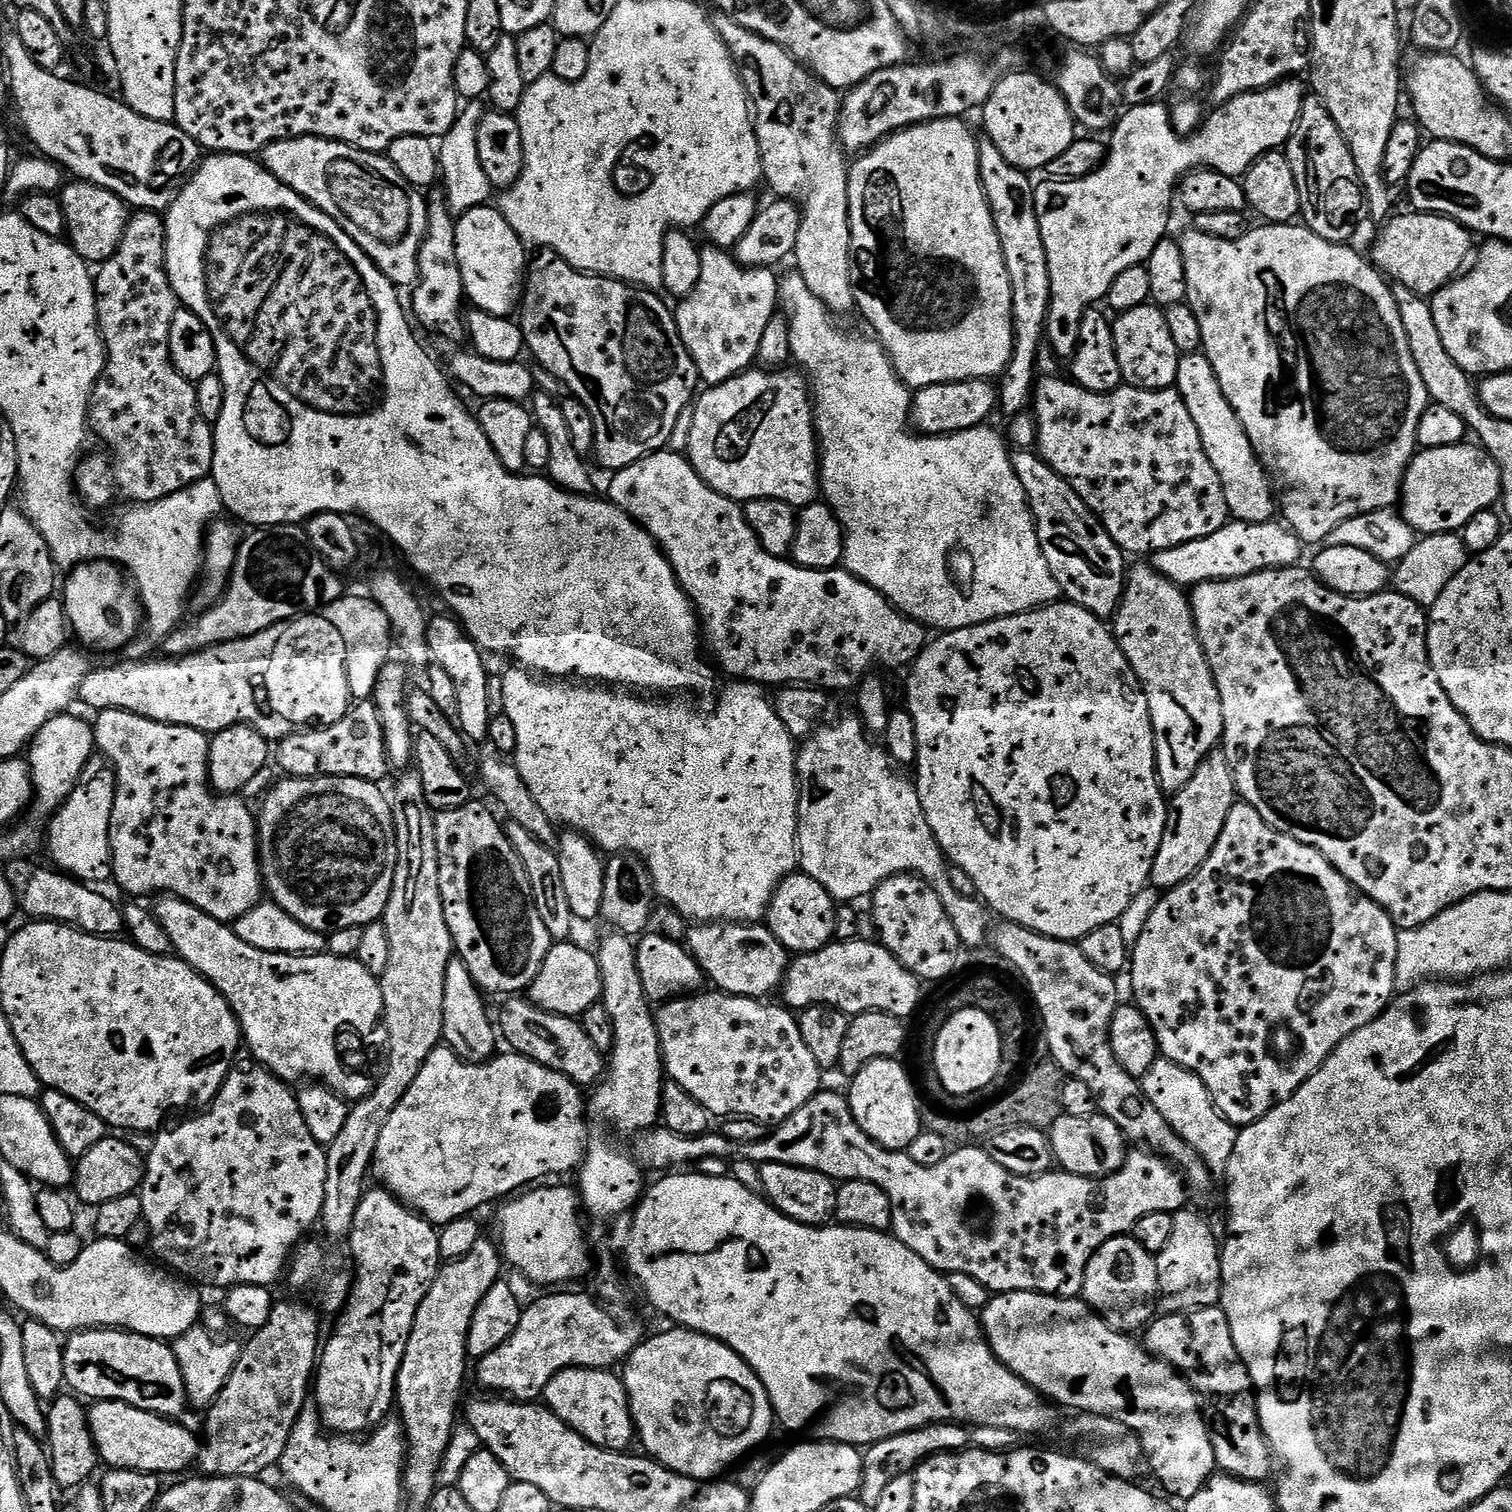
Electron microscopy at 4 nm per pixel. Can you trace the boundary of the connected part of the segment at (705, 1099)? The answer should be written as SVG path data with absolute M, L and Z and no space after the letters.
M706 991L671 999L655 1009L667 1079L682 1086L694 1102L702 1102L713 1118L757 1120L775 1126L794 1110L802 1110L821 1091L822 1070L806 1047L799 1019L779 1003Z

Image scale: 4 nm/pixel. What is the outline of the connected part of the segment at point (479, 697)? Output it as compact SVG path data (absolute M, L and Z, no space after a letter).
M451 614L436 617L433 615L429 619L428 644L432 655L431 663L436 668L440 667L452 683L452 692L456 695L455 723L469 741L487 741L493 716L490 714L489 676L483 666L481 649L468 637L463 623Z

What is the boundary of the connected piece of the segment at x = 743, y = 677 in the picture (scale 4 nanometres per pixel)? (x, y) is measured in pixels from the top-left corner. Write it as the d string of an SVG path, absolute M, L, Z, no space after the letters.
M668 451L653 452L651 456L619 469L613 475L616 477L606 496L651 534L670 562L682 590L692 599L707 651L710 656L712 651L711 659L723 675L725 672L732 676L728 678L740 682L811 686L832 693L859 688L864 677L875 669L872 668L875 664L907 669L916 663L930 640L925 625L905 616L878 590L843 567L819 572L802 568L791 559L772 556L758 542L754 530L750 530L743 507L715 492L693 470L687 455Z

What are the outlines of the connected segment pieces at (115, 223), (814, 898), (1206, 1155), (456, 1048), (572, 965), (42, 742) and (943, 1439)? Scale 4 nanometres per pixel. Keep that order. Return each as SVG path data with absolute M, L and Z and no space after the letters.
M86 180L65 183L58 193L58 199L62 214L66 214L64 231L67 243L90 266L105 264L114 254L114 250L118 250L122 234L126 234L129 205L122 198L118 198L118 194L97 184L89 184Z
M793 874L776 887L772 901L768 904L766 926L782 942L782 946L792 954L817 952L833 943L836 935L837 901L814 878L803 874Z
M1158 1058L1154 1066L1142 1077L1144 1085L1144 1097L1150 1102L1154 1102L1158 1114L1174 1126L1174 1130L1204 1160L1209 1162L1226 1162L1230 1154L1234 1154L1234 1142L1238 1128L1231 1124L1224 1116L1217 1112L1215 1103L1212 1101L1210 1093L1206 1086L1190 1070L1184 1069L1180 1065L1165 1059Z
M454 958L446 966L446 998L442 998L443 1043L451 1048L454 1055L468 1064L484 1064L497 1055L498 1028L488 1017L485 993L474 982L466 962Z
M556 942L538 970L530 989L530 999L542 1010L559 1016L573 1018L583 1017L590 1006L601 1003L604 994L604 983L598 970L598 962L591 951L579 948L576 942Z
M73 714L55 716L33 738L26 752L28 768L32 772L32 791L34 799L30 805L30 813L36 820L47 821L66 802L66 798L74 789L86 762L94 755L96 734L91 723L79 720Z
M949 1422L946 1424L927 1424L924 1428L915 1428L909 1432L898 1434L894 1438L886 1438L877 1444L867 1445L863 1453L864 1469L858 1498L869 1510L878 1506L886 1486L894 1482L894 1478L912 1476L923 1460L938 1456L942 1452L959 1452L969 1447L969 1429L965 1425Z

